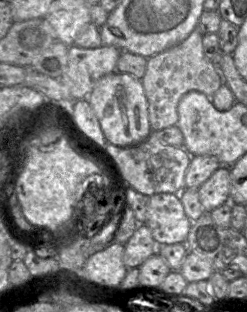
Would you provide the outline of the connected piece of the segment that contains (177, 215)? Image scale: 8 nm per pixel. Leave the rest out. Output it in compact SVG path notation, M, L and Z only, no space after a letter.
M157 193L149 197L145 224L151 230L157 248L160 245L186 243L191 223L192 221L185 214L179 194Z

